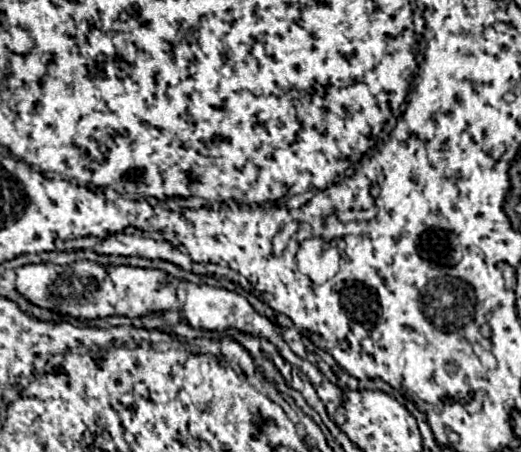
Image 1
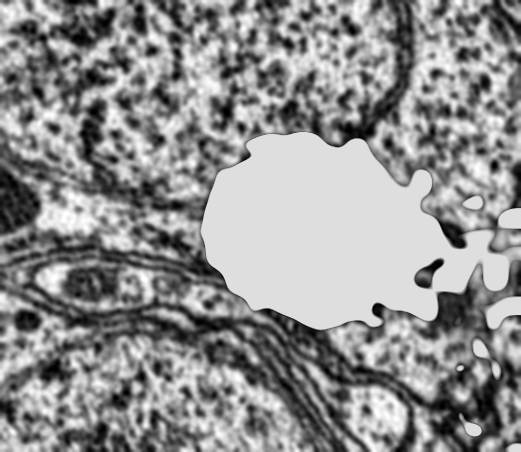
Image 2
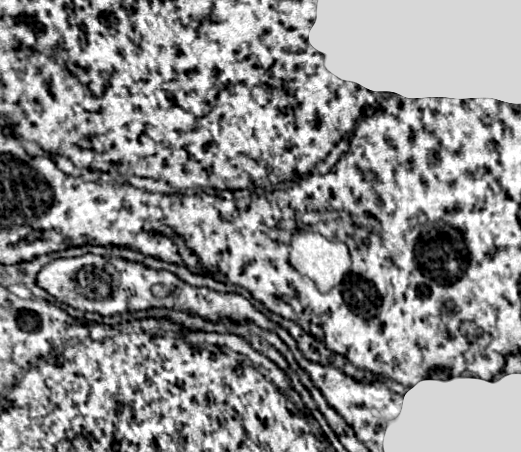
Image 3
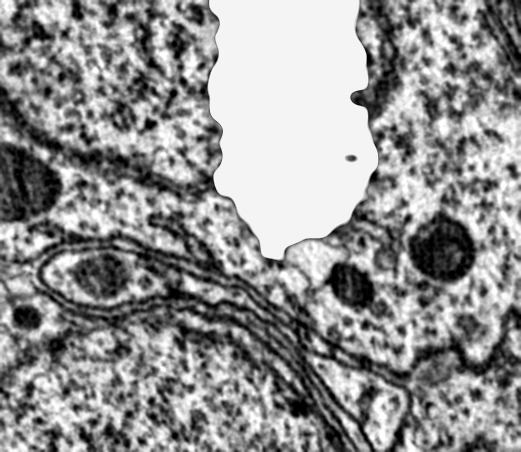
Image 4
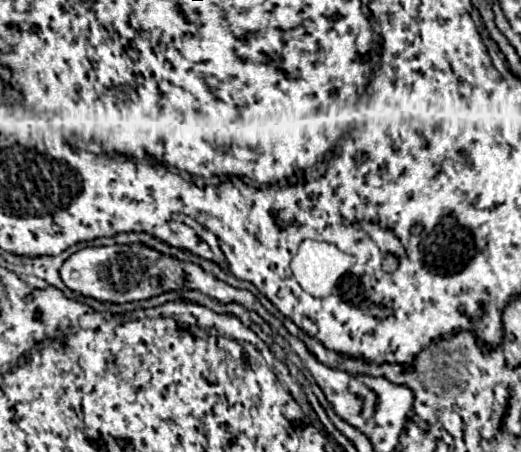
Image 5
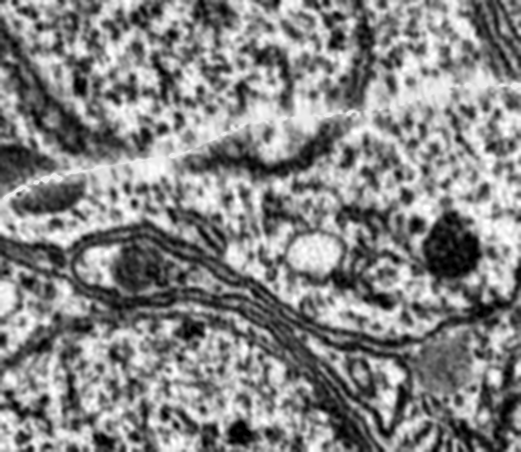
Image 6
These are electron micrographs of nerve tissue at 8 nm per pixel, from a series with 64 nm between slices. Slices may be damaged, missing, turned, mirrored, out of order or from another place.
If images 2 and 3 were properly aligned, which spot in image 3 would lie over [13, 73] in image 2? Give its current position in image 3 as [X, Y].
[16, 65]

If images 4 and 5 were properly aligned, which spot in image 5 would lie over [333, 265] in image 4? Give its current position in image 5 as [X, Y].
[339, 275]

